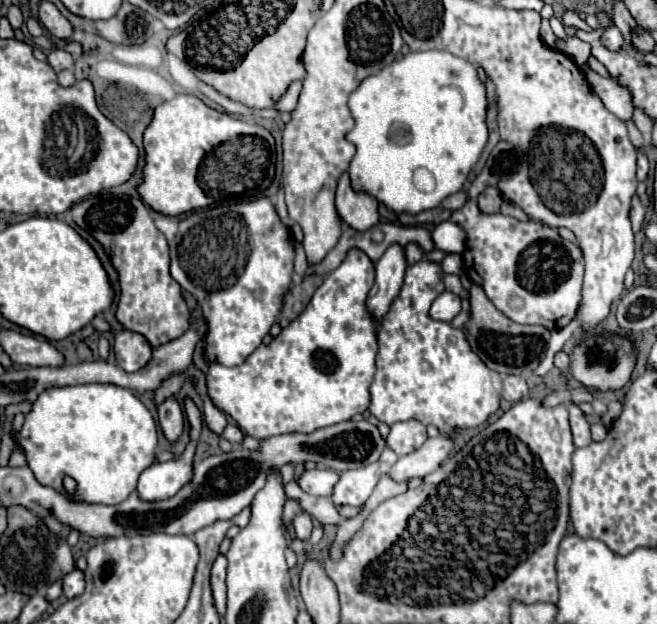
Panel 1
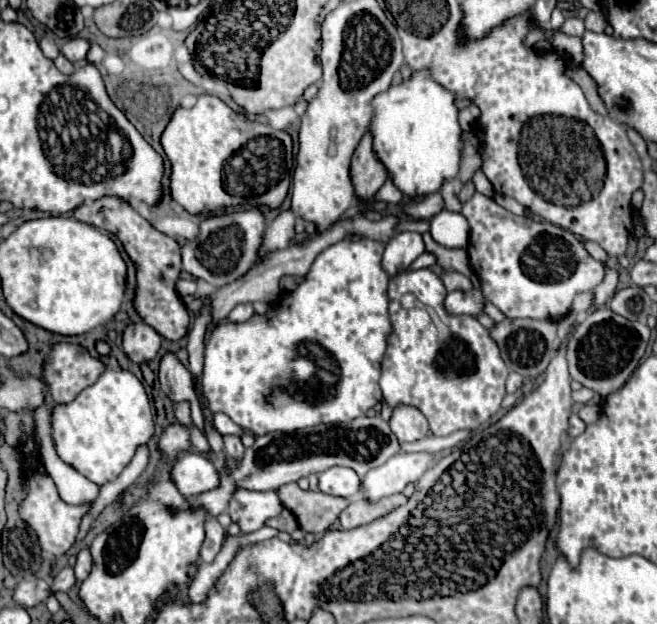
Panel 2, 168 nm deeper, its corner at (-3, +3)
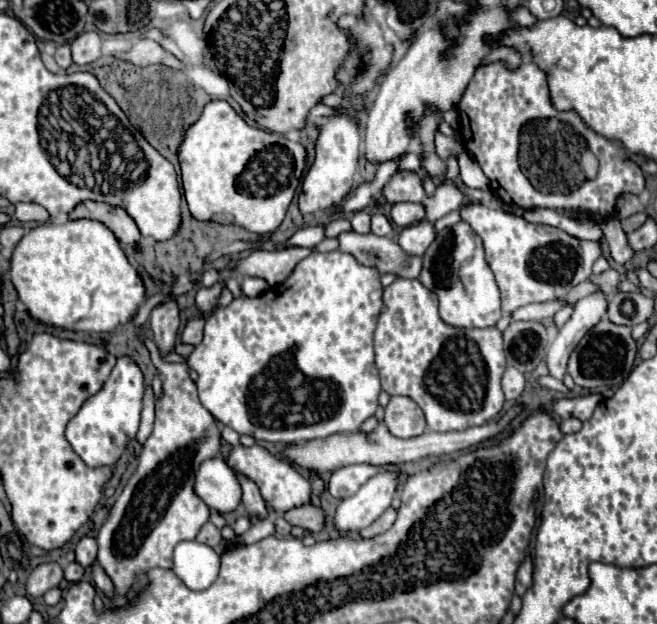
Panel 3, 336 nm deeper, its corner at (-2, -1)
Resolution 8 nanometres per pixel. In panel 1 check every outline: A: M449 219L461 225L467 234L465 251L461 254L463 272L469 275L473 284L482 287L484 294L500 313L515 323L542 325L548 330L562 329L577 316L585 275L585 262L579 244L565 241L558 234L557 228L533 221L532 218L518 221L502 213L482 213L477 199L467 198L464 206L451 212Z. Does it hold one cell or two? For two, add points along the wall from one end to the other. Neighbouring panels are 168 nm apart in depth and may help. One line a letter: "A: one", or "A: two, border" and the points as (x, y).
A: one

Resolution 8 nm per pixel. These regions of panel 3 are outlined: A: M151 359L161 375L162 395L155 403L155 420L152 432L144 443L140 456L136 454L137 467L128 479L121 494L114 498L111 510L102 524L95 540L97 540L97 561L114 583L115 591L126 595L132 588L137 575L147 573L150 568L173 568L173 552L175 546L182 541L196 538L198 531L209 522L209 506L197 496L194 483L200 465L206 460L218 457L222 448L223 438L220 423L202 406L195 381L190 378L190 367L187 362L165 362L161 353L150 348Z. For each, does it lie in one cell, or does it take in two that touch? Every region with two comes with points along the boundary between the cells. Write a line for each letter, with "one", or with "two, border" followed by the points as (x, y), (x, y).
A: one

